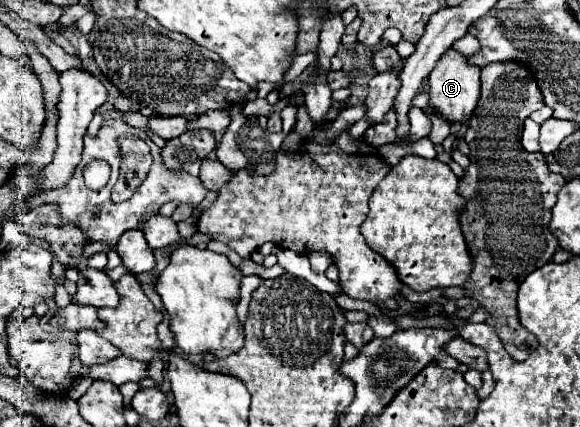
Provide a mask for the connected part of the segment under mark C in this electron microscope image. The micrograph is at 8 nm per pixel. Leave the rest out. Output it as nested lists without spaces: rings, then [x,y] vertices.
[[[446,50],[428,76],[430,82],[430,110],[440,114],[446,122],[466,124],[480,100],[480,68],[466,64],[466,58],[456,50]]]

